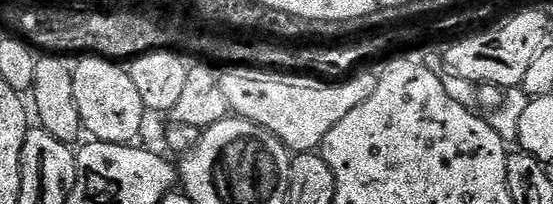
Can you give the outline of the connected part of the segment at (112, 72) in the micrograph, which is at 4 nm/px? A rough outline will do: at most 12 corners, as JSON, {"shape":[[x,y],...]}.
{"shape":[[75,62],[74,103],[87,136],[135,142],[146,110],[127,68]]}

